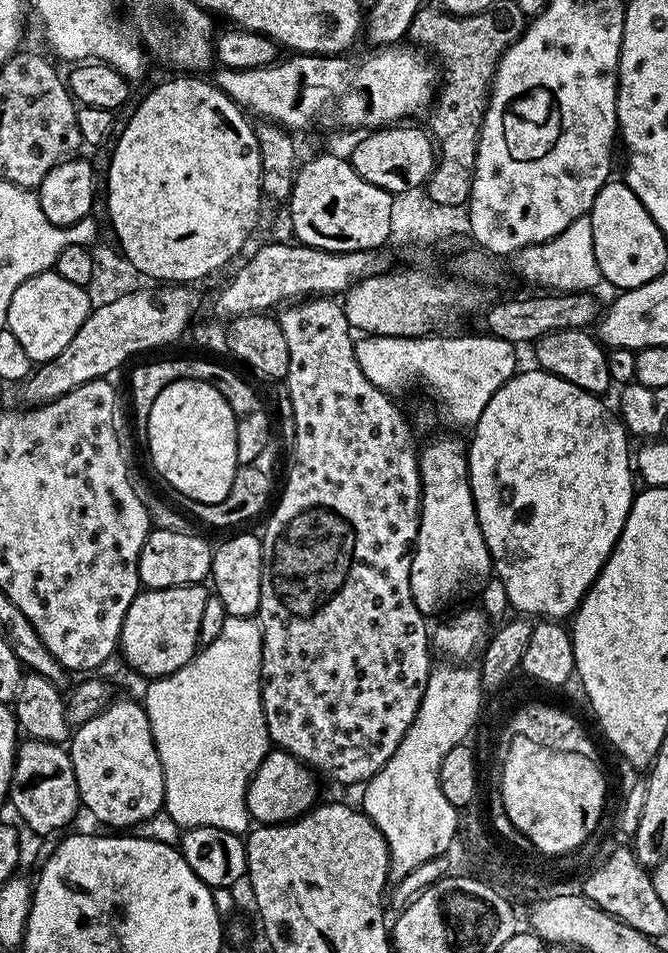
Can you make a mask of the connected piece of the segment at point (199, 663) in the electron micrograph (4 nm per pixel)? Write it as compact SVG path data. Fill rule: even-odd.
M228 616L226 622L222 624L221 633L214 642L205 645L192 660L176 670L169 676L157 676L151 681L152 684L144 692L142 703L144 710L148 714L148 721L152 727L152 737L156 743L156 749L162 762L164 771L164 807L163 811L168 812L168 816L174 823L182 826L181 829L187 830L197 828L200 825L214 826L224 829L227 832L237 834L245 833L250 826L248 807L245 804L245 792L251 776L256 772L258 766L264 761L271 751L272 743L269 738L268 727L266 726L264 707L261 704L261 662L262 662L262 638L259 623L252 618L240 616Z

